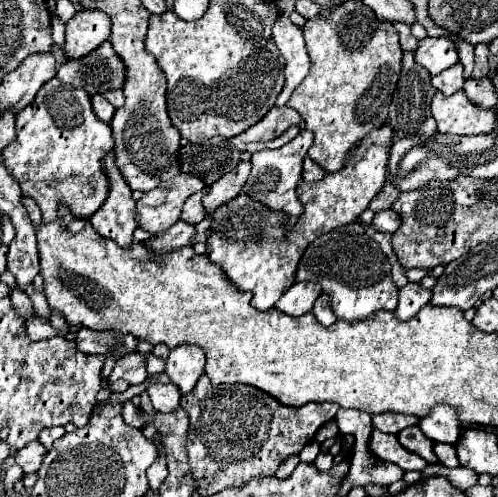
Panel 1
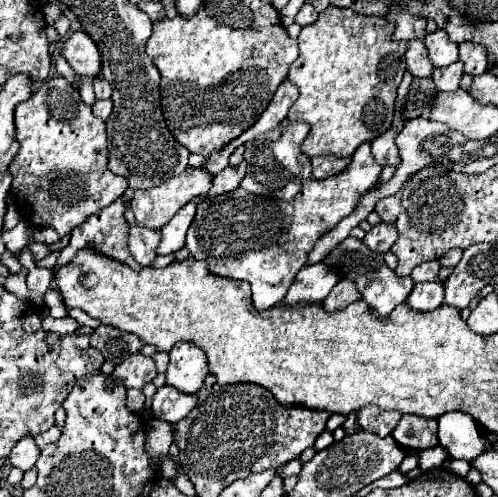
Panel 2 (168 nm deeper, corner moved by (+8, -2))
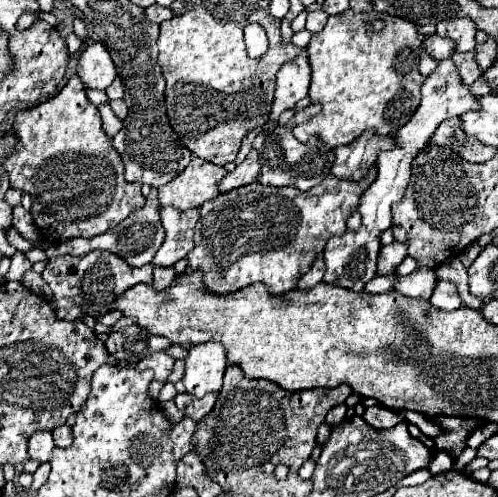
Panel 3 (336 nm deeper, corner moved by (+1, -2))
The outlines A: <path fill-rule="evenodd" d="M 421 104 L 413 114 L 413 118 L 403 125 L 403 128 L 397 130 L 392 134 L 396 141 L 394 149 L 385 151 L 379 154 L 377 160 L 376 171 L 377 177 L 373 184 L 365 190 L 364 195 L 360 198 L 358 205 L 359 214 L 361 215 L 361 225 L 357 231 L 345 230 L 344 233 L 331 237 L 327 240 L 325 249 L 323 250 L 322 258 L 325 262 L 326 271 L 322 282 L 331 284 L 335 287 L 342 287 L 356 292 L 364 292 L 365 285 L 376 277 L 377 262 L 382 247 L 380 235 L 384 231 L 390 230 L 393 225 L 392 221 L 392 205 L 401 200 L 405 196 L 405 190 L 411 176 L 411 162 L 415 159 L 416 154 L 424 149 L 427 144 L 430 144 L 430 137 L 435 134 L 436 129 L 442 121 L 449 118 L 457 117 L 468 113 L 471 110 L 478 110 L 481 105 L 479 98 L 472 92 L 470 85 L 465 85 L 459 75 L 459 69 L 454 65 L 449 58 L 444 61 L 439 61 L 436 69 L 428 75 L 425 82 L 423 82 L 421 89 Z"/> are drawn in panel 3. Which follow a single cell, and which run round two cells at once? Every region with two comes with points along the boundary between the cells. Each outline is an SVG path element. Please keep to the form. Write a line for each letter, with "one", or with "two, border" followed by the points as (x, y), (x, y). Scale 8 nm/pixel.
A: one

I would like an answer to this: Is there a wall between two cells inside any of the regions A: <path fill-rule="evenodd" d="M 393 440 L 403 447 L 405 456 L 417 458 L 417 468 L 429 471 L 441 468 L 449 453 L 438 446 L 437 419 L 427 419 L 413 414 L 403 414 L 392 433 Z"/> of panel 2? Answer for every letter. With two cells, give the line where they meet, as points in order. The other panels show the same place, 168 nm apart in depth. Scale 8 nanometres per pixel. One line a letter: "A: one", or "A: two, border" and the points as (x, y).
A: two, border (437, 446), (424, 449), (403, 447)

